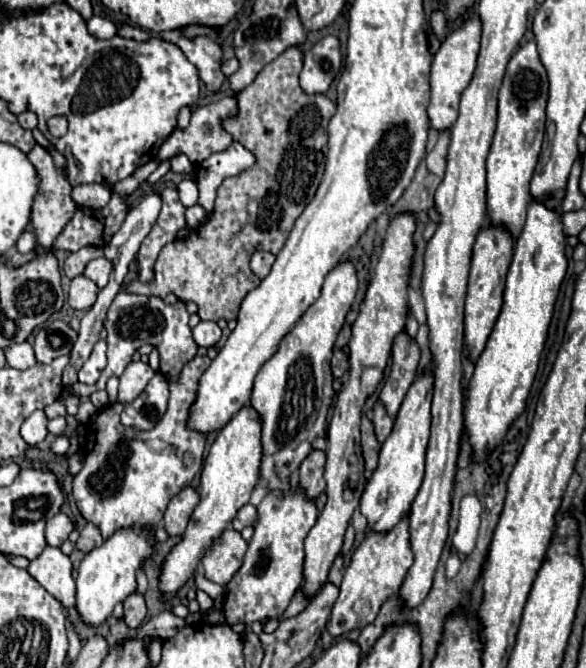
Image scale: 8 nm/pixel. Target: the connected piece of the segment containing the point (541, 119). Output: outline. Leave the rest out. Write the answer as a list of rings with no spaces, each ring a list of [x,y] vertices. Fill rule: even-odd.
[[[527,41],[517,49],[507,65],[499,89],[497,131],[487,157],[487,213],[493,225],[507,227],[513,237],[521,233],[527,205],[531,201],[529,183],[543,143],[547,87],[547,73],[539,59],[537,45],[535,41]]]

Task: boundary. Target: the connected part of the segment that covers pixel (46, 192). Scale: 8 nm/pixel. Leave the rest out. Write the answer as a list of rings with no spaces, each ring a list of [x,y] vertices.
[[[35,145],[33,151],[27,157],[33,163],[33,167],[37,171],[37,177],[39,177],[39,189],[35,193],[33,209],[31,209],[31,225],[33,225],[33,231],[37,235],[37,241],[41,243],[41,247],[51,249],[53,239],[61,233],[61,229],[73,217],[77,205],[71,199],[71,185],[69,185],[69,181],[63,177],[63,173],[59,173],[59,169],[55,169],[53,157],[49,155],[47,149],[43,149],[41,145]]]

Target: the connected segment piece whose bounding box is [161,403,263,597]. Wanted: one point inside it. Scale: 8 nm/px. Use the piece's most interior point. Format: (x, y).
(231, 471)

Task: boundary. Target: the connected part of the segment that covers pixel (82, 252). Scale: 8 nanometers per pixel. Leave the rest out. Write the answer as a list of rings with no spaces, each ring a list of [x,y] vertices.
[[[83,247],[75,253],[71,253],[67,259],[65,259],[65,265],[63,265],[63,271],[69,279],[77,277],[83,273],[83,269],[87,267],[89,261],[97,259],[97,257],[103,257],[103,247]]]

